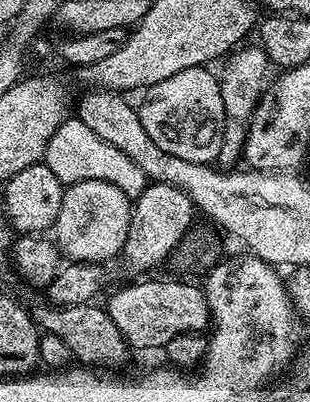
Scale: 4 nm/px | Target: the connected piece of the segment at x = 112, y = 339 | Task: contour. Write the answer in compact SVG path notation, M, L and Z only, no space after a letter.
M98 304L89 306L46 306L33 307L32 317L38 325L39 331L60 336L64 344L68 344L71 359L78 358L86 368L122 368L126 362L128 347L120 328L112 322L109 309L98 307Z

